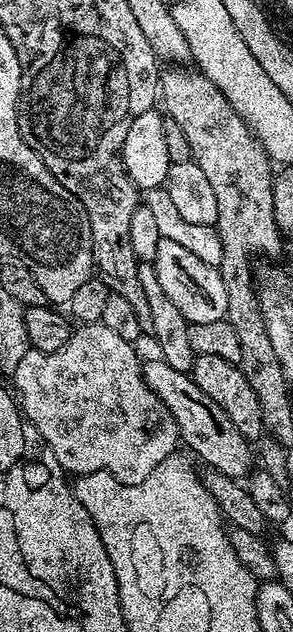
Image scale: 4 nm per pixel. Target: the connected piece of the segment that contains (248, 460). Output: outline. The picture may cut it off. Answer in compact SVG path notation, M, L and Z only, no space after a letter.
M153 357L142 362L142 375L148 388L152 388L156 396L160 396L164 408L172 412L172 420L176 420L178 425L181 445L187 446L185 449L195 459L198 457L200 461L206 462L202 464L209 469L224 472L224 476L229 478L245 479L255 465L256 454L251 443L244 436L240 436L240 428L236 428L236 424L228 420L220 404L216 404L206 393L200 392L200 388L196 388L189 373L176 372L176 368L172 368L172 364L165 362L162 357Z

